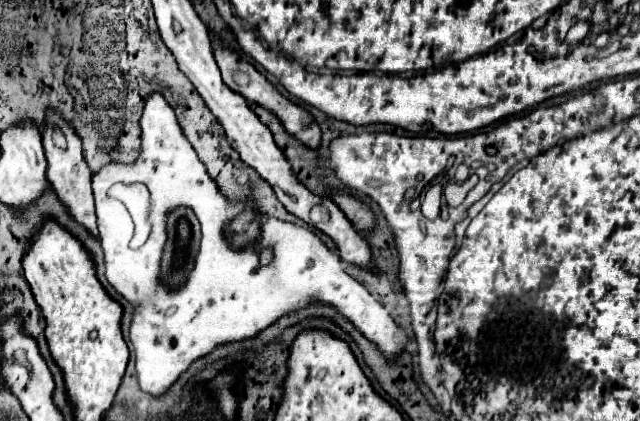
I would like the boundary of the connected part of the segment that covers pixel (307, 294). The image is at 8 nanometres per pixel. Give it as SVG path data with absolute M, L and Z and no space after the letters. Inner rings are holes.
M152 94L146 100L140 126L142 150L138 160L134 164L112 162L104 166L98 174L92 174L92 188L106 264L104 276L108 284L134 306L130 342L136 352L136 372L142 392L162 398L194 360L208 356L222 344L254 338L282 316L300 312L310 304L334 306L336 312L352 322L362 336L376 344L388 362L410 350L410 336L406 330L396 326L384 306L376 302L358 280L342 270L340 258L330 252L312 230L296 224L284 224L276 218L260 214L260 246L272 250L272 264L258 266L258 250L252 246L246 250L230 248L230 242L224 240L222 228L234 216L238 216L244 206L254 208L254 204L252 200L226 200L182 134L174 110L160 94ZM116 182L140 182L150 190L152 234L138 250L130 250L128 246L134 232L130 216L126 210L116 208L116 204L112 204L108 198L108 188ZM180 206L190 208L196 214L202 242L194 258L194 268L186 274L186 282L176 288L168 288L158 276L168 238L166 218Z

